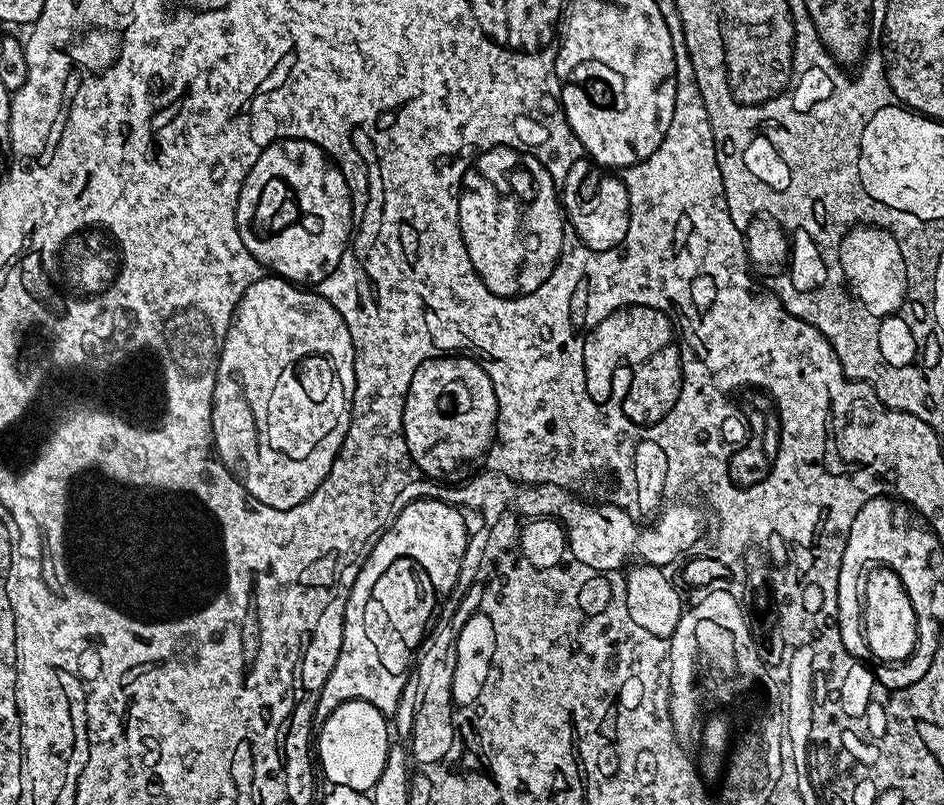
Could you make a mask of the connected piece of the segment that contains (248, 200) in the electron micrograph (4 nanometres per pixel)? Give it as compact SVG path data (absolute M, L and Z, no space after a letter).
M304 147L261 152L240 191L236 229L251 259L297 286L313 286L336 267L343 259L343 248L350 244L354 232L352 193L347 177L335 160L322 154L318 147Z

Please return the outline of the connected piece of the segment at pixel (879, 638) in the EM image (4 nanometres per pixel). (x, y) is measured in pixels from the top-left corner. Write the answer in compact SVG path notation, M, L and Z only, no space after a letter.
M887 566L874 568L862 582L863 643L868 644L869 650L880 660L904 660L918 647L914 606L902 586L898 572Z

